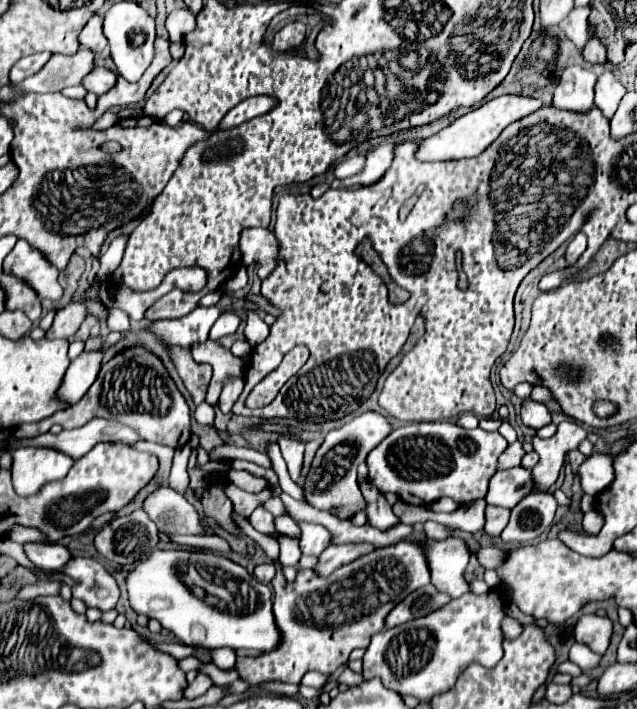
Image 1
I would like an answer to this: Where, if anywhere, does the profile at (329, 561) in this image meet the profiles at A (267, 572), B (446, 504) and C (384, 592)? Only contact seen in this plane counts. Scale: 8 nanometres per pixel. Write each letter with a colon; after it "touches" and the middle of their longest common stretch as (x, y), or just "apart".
A: apart
B: apart
C: touches (342, 565)

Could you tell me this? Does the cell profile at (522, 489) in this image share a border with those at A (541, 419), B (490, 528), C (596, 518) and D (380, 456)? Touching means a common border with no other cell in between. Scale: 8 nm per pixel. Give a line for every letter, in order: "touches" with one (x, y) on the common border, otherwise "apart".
A: apart
B: touches (499, 506)
C: apart
D: touches (488, 484)

